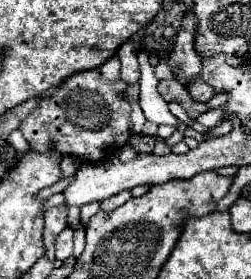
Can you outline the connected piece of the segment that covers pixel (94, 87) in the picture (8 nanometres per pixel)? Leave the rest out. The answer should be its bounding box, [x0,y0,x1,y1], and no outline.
[20,56,132,162]

